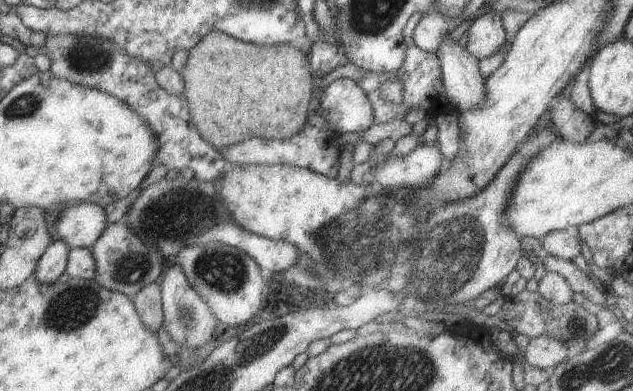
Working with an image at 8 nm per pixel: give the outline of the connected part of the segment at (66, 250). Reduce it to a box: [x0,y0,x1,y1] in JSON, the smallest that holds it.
[36,239,71,284]

